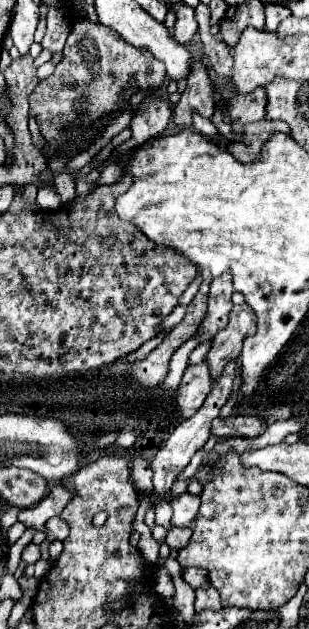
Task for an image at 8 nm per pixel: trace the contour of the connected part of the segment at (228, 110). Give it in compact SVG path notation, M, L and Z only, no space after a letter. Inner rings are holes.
M255 88L251 94L235 94L215 106L211 122L227 140L239 140L241 126L265 118L265 94L263 88ZM229 116L229 122L223 118Z

